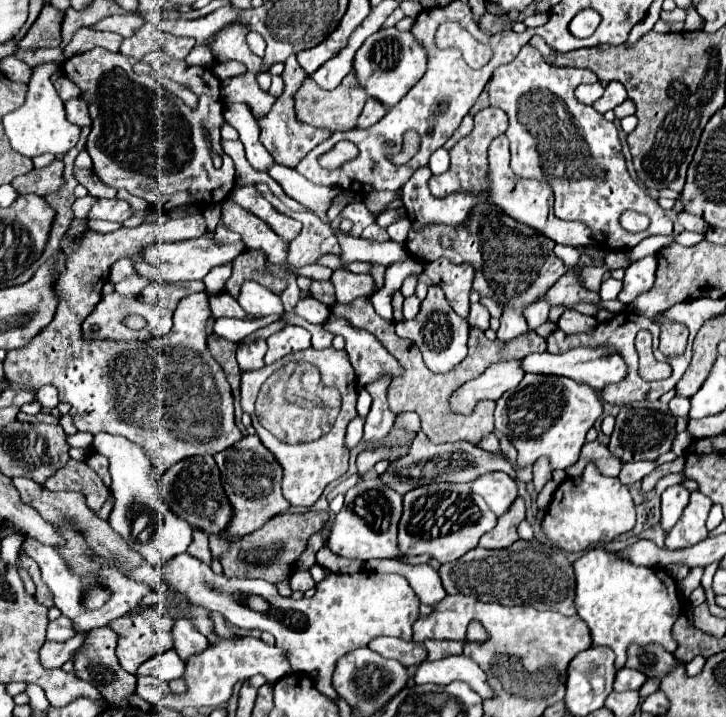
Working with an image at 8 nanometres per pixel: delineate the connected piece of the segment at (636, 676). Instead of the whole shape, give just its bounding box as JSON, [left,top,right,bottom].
[613,668,645,692]

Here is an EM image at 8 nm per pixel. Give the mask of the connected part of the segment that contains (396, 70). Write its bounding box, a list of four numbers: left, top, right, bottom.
[353,28,425,108]

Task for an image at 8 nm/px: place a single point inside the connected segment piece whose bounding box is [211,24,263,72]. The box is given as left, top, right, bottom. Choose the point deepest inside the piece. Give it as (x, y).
(230, 44)

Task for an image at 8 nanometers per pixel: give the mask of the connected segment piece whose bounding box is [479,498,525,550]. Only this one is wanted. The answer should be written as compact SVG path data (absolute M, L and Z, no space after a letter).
M517 498L513 502L513 506L503 516L499 516L497 526L481 536L479 546L481 548L491 548L491 550L511 546L519 538L517 536L517 526L523 518L525 518L525 502L523 502L523 498Z

